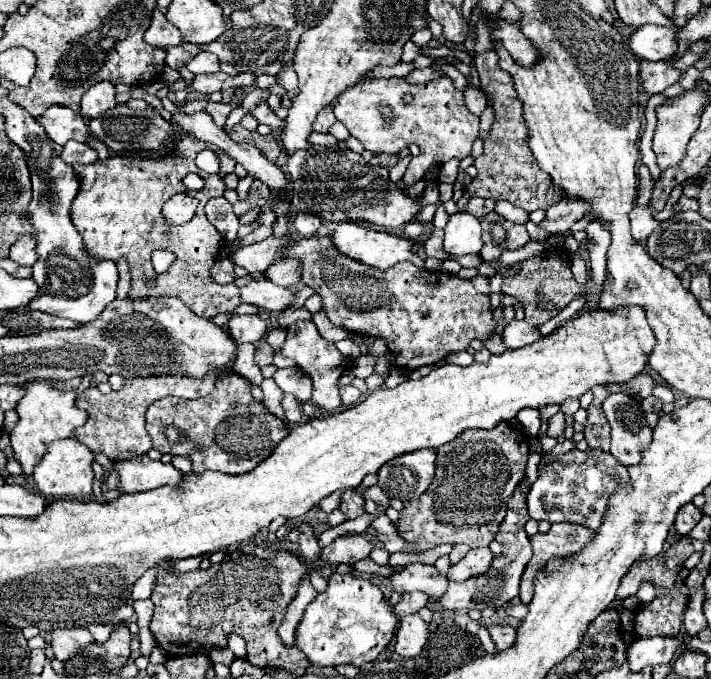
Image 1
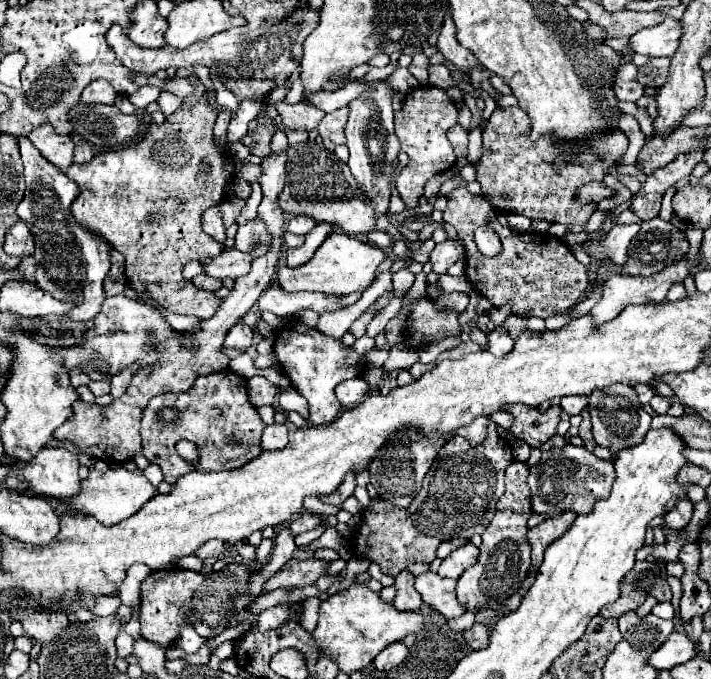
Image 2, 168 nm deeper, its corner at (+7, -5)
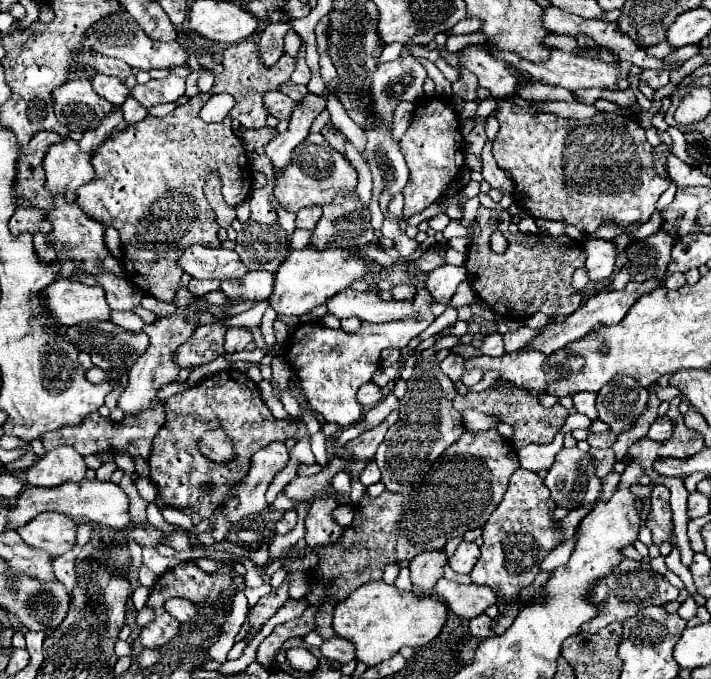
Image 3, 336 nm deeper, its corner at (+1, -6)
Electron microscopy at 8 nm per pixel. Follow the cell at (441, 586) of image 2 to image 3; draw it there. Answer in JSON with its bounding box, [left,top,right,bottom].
[435,579,497,619]

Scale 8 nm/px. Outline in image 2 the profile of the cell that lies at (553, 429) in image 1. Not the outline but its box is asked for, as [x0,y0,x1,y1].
[505,404,561,448]

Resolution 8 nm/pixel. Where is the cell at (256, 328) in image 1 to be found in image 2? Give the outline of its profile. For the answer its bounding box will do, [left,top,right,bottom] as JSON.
[225,324,253,350]

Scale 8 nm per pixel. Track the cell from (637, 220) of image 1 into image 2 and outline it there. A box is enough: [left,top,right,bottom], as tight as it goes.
[585,224,639,264]

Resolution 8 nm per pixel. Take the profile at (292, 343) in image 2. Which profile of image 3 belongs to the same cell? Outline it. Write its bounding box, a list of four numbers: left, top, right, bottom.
[289,287,435,427]

